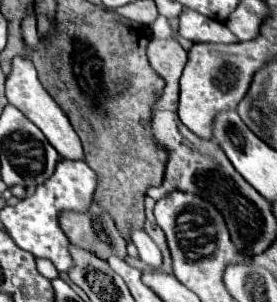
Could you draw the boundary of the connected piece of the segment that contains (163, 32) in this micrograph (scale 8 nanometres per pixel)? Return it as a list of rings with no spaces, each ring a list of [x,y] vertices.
[[[158,16],[150,24],[150,30],[152,30],[154,38],[170,38],[170,36],[174,36],[174,32],[172,32],[172,28],[170,28],[170,24],[168,24],[168,20],[164,16]]]

